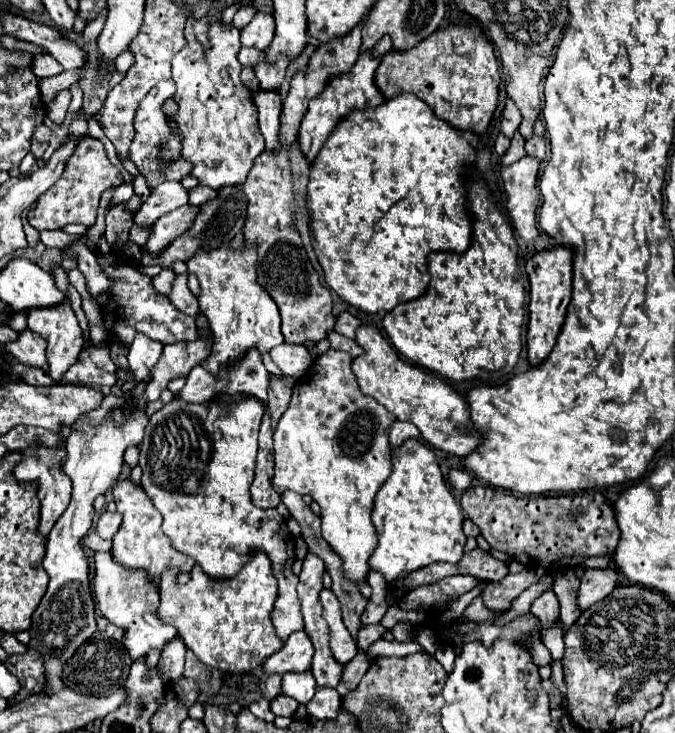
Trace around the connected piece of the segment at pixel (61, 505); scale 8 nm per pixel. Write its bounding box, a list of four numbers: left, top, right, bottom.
[14,445,72,539]

